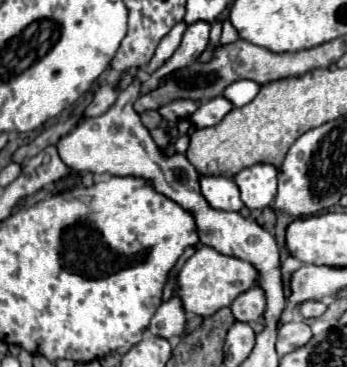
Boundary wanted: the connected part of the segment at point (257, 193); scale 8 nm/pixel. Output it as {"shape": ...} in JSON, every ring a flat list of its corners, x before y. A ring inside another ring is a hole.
{"shape":[[253,165,237,173,235,183,249,209,265,209,277,193,277,169,273,165]]}

